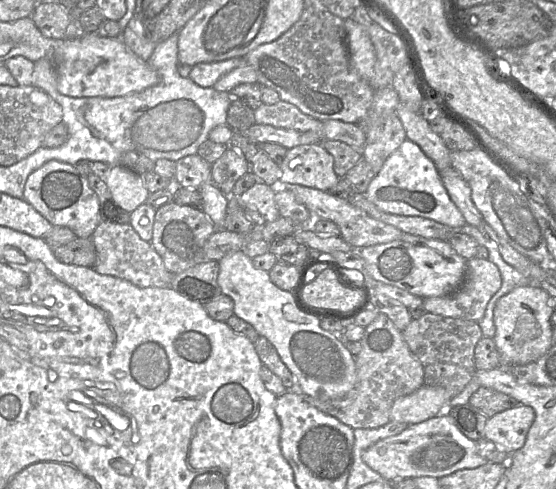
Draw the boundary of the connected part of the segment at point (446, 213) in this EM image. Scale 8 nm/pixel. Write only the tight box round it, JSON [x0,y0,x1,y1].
[365,138,467,228]

